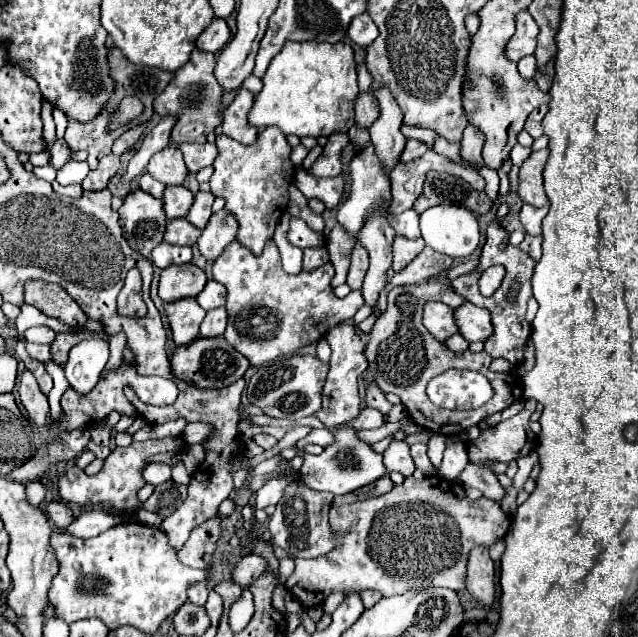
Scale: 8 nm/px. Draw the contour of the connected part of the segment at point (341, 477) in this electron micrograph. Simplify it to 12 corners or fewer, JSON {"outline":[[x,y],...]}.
{"outline":[[357,431],[333,433],[317,457],[299,451],[315,491],[351,493],[387,471]]}

